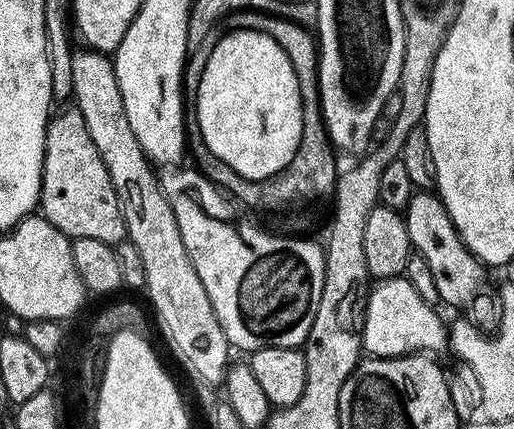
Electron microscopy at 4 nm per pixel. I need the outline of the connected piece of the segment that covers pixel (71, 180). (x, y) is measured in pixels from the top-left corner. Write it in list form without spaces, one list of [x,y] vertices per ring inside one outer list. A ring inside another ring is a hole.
[[[66,106],[50,118],[45,138],[39,211],[70,240],[95,237],[95,241],[114,245],[126,242],[123,213],[115,197],[107,165],[103,165],[103,157],[99,157],[99,149],[95,149],[95,141],[91,141],[87,125],[83,125],[83,113],[79,113],[76,106]]]

